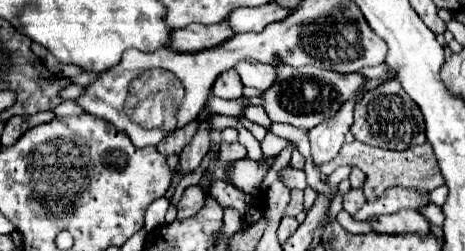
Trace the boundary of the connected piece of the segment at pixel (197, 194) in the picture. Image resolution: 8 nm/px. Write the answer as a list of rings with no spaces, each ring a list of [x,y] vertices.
[[[189,186],[183,192],[181,202],[177,204],[177,220],[187,220],[187,218],[195,216],[203,204],[205,204],[203,188],[201,186]]]

